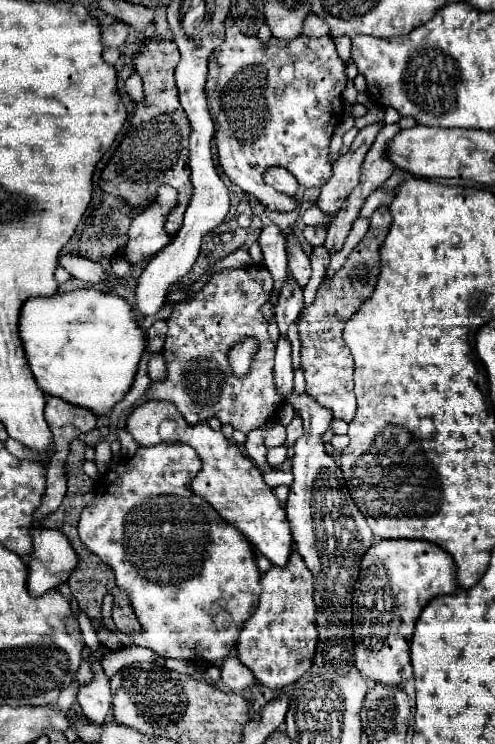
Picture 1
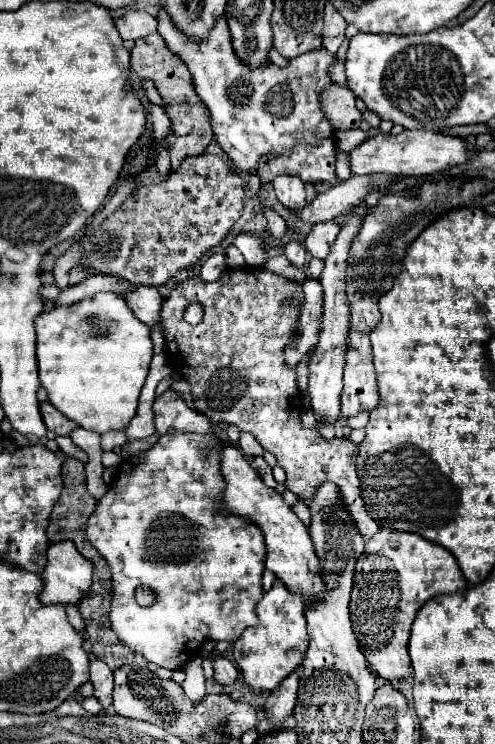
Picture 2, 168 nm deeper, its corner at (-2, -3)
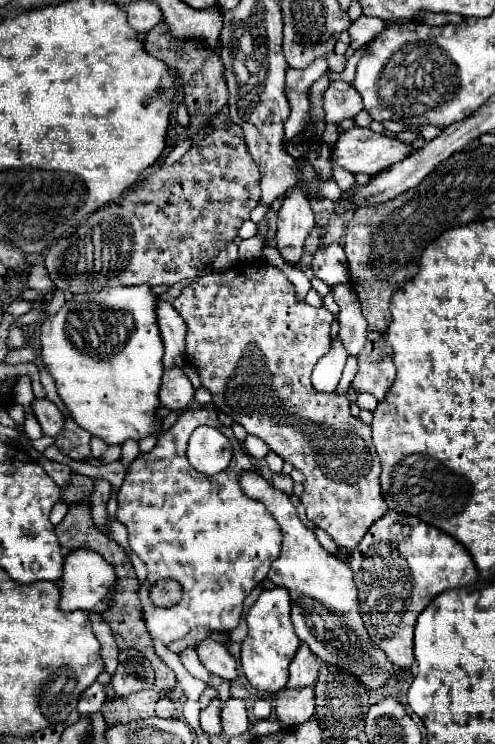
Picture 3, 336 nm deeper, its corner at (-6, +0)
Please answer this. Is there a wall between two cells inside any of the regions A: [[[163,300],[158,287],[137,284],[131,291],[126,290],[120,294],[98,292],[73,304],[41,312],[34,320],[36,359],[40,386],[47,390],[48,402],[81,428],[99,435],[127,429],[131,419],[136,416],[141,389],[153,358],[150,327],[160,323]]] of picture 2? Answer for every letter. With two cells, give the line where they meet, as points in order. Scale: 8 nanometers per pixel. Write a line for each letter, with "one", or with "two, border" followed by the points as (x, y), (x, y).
A: two, border (120, 294), (128, 307), (149, 327)

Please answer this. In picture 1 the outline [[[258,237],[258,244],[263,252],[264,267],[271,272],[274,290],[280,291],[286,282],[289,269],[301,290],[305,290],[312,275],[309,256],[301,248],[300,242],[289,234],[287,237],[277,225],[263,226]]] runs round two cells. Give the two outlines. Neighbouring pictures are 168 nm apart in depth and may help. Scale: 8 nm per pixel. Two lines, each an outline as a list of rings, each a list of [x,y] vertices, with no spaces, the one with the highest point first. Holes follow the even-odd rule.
[[[277,225],[263,226],[258,237],[258,244],[263,252],[264,267],[271,272],[274,279],[274,290],[280,291],[286,282],[288,256],[286,251],[286,236]]]
[[[289,234],[286,237],[286,251],[288,256],[288,269],[291,271],[294,280],[301,290],[305,290],[312,275],[309,256],[301,248],[301,244],[294,236]]]

